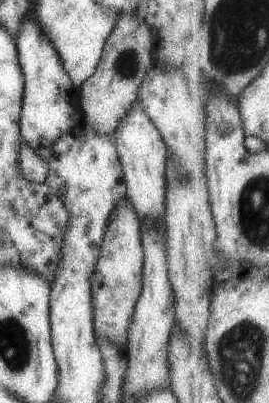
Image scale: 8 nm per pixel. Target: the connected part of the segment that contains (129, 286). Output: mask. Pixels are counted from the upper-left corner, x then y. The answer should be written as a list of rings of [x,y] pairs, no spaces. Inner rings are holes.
[[[122,197],[114,203],[105,228],[98,259],[90,273],[90,300],[92,303],[94,334],[110,339],[114,345],[127,343],[126,329],[140,293],[140,271],[143,249],[140,237],[141,222],[130,201]]]

